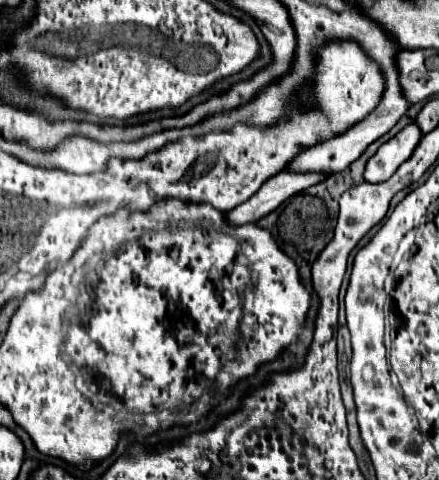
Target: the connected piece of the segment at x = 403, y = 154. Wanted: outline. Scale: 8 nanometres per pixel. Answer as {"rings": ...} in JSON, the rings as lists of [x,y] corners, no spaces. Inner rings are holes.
{"rings":[[[409,123],[391,141],[383,143],[379,147],[379,151],[367,163],[365,181],[381,183],[381,181],[389,179],[397,171],[397,167],[413,155],[413,151],[415,151],[417,143],[421,141],[421,137],[423,137],[421,129],[415,123]]]}

